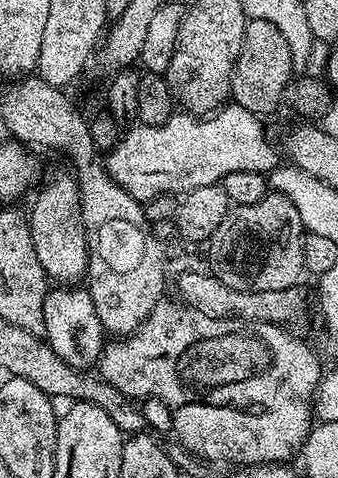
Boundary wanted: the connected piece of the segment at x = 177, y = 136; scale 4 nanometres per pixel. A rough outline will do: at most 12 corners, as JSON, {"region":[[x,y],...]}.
{"region":[[260,116],[135,125],[106,172],[140,201],[270,173]]}

